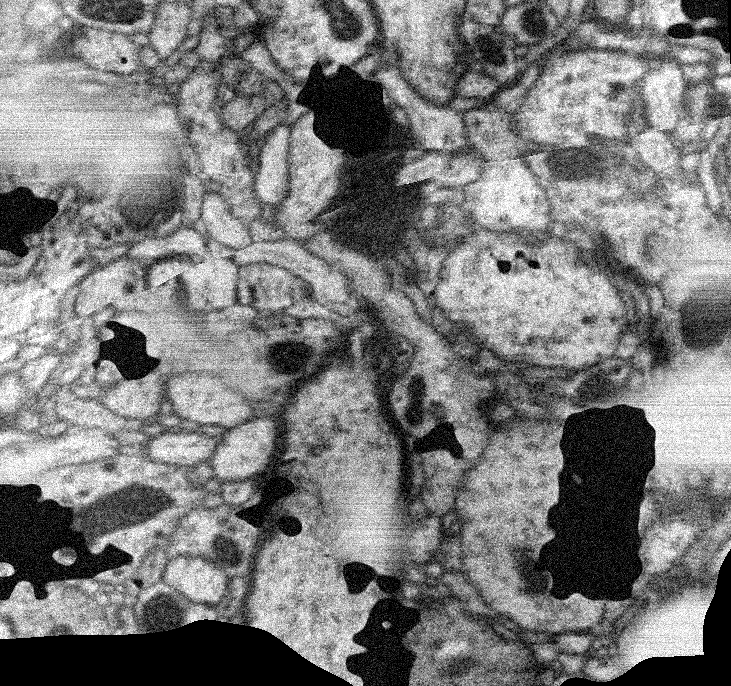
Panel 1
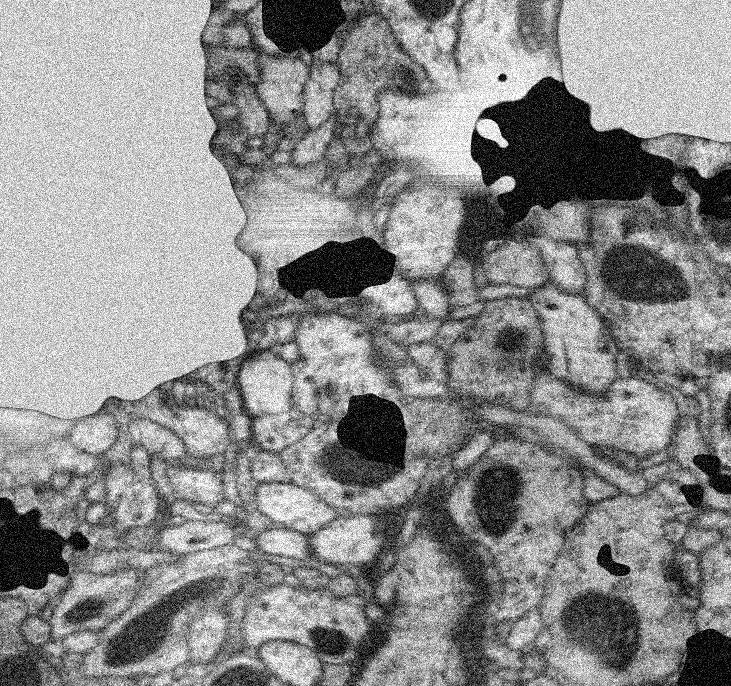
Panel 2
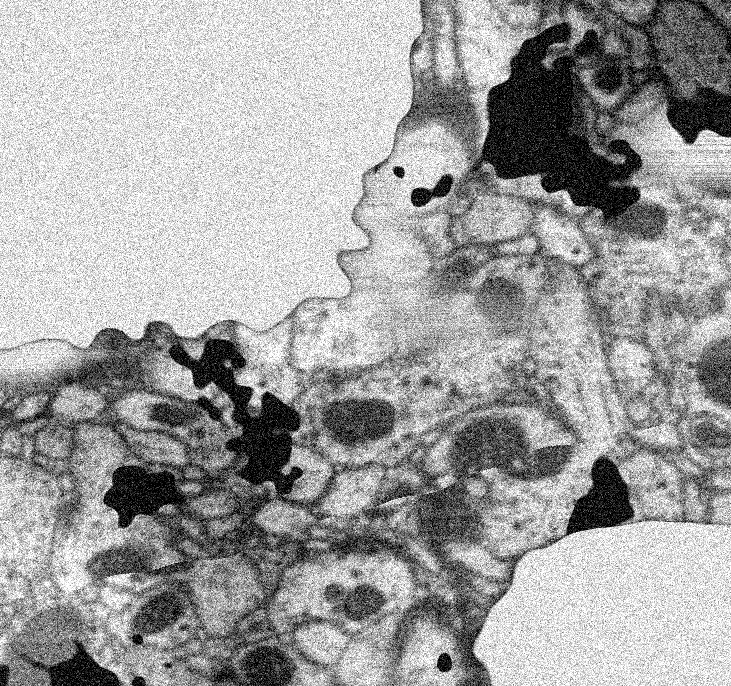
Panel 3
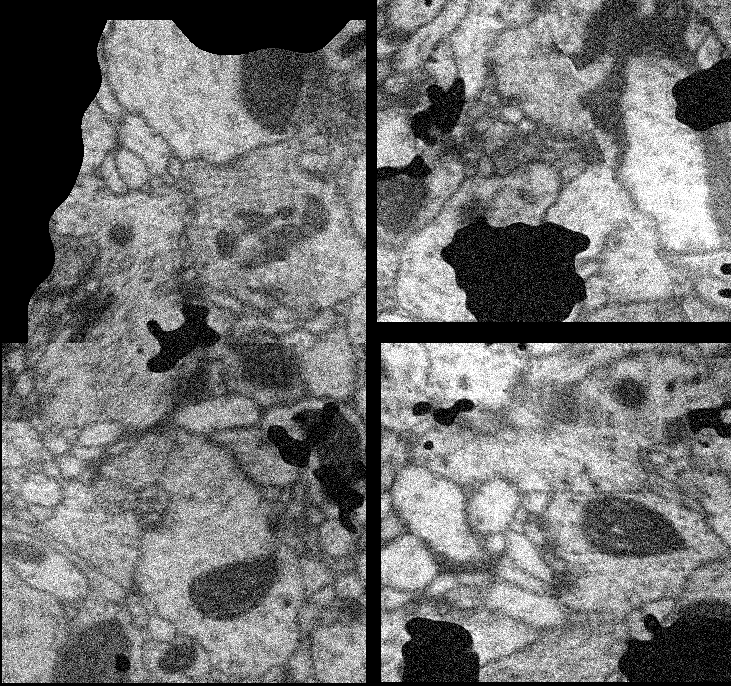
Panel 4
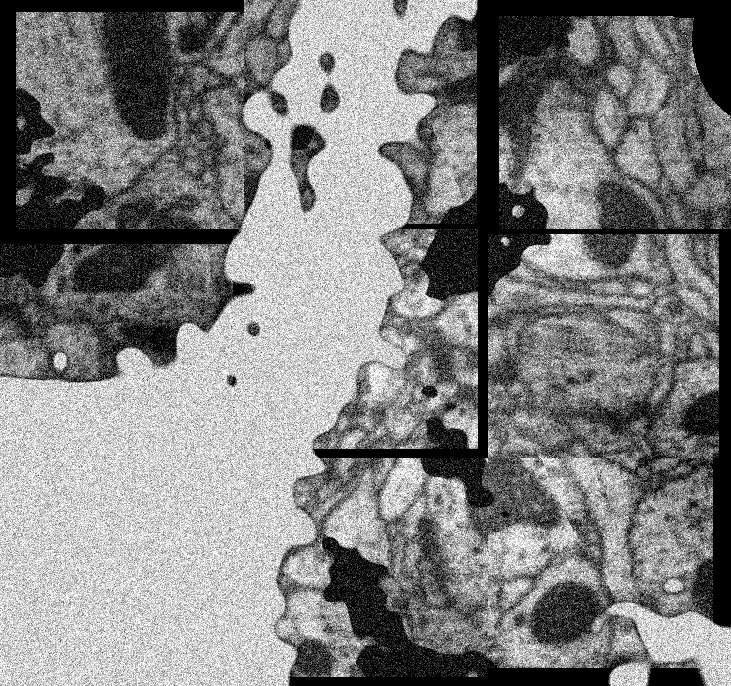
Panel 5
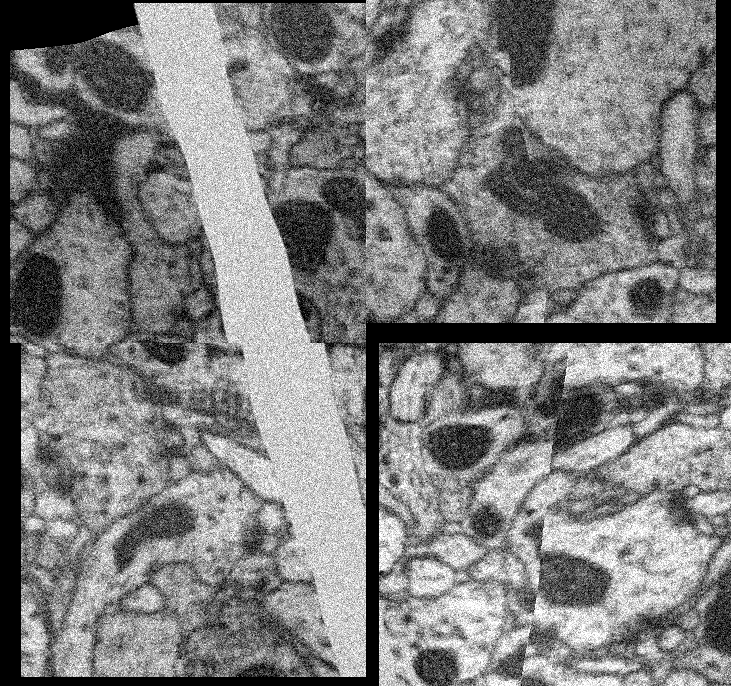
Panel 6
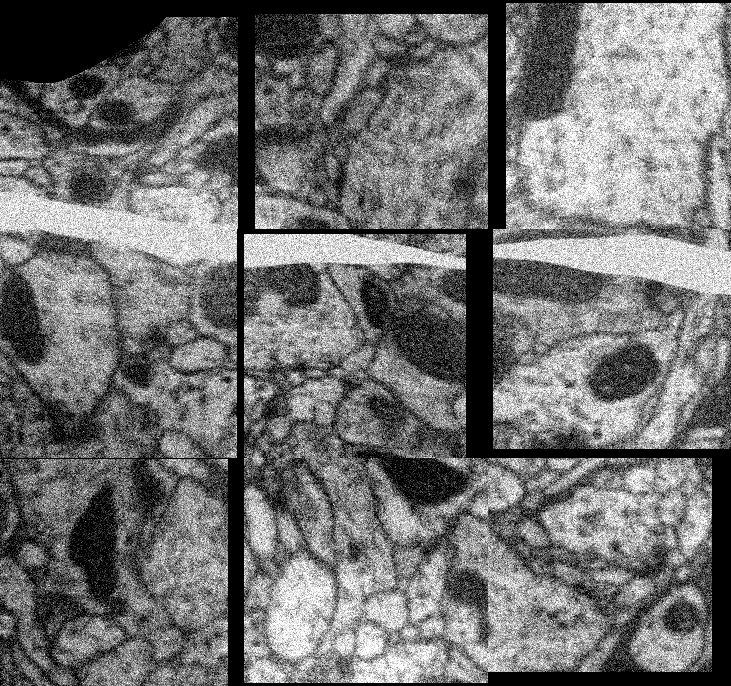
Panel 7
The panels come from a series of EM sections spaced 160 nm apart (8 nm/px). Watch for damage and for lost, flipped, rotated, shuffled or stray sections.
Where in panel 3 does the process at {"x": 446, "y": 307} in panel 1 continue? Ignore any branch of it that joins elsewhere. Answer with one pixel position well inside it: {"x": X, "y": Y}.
{"x": 631, "y": 363}

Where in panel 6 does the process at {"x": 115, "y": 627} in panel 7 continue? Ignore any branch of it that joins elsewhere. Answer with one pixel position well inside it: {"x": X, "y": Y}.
{"x": 146, "y": 598}

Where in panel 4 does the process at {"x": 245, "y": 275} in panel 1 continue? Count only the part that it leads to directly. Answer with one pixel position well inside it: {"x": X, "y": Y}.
{"x": 475, "y": 371}

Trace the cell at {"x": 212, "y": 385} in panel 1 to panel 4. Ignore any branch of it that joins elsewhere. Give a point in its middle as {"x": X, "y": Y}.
{"x": 440, "y": 511}

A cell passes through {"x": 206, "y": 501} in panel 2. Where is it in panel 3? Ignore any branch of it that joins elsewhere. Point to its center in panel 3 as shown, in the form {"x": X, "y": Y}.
{"x": 160, "y": 449}

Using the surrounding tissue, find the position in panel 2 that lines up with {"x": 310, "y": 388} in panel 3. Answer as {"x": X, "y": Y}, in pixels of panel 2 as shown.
{"x": 316, "y": 435}

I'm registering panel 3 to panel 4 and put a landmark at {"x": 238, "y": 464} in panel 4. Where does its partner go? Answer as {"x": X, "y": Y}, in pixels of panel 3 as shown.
{"x": 117, "y": 447}

